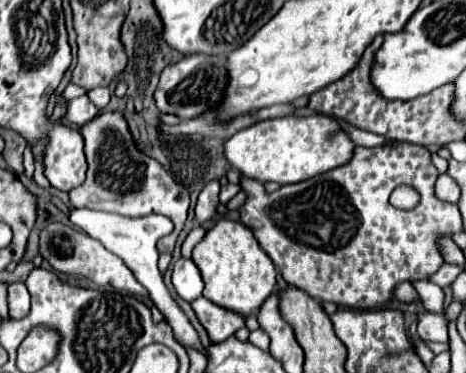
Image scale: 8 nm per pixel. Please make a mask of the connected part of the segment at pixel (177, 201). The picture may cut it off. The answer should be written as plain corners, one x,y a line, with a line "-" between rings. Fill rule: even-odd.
105,111
93,117
81,127
85,139
85,157
87,157
87,179
69,191
69,201
73,207
87,207
109,211
127,217
145,217
159,213
169,217
175,223
175,229
159,239
159,253
173,253
175,241
183,229
189,209
189,193
179,185
155,159
137,151
135,141
131,139
129,125
119,111

